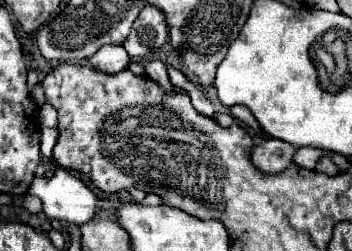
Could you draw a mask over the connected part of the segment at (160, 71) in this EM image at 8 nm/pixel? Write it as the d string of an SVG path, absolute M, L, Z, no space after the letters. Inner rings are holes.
M150 61L150 63L146 65L146 75L148 75L152 81L158 83L158 87L164 91L164 95L176 93L176 89L172 87L172 83L170 83L170 79L168 79L168 69L166 69L166 65L164 65L162 61Z

